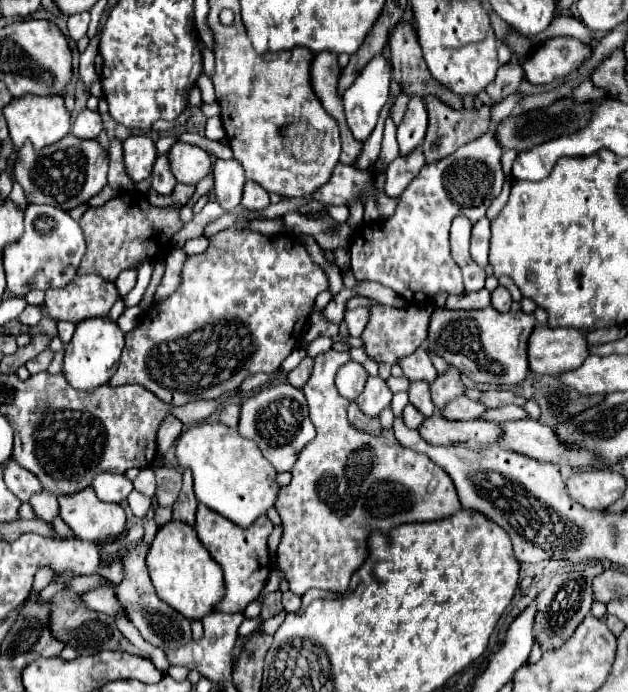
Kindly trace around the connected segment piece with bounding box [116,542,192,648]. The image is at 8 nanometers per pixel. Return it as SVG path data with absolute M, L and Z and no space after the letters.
M140 542L134 550L130 550L120 562L124 568L124 578L122 582L116 586L116 596L120 600L120 604L124 606L130 622L140 630L142 638L154 646L182 646L186 642L192 640L192 632L190 632L190 622L186 618L182 618L182 614L178 614L174 608L170 608L166 602L162 602L156 596L156 590L152 586L152 580L148 576L146 570L146 554L148 554L148 544Z

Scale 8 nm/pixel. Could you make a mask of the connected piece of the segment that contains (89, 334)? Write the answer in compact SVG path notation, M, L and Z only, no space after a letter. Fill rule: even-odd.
M86 318L78 322L76 332L66 346L64 356L66 380L78 390L94 390L106 384L118 368L122 350L124 350L124 332L110 318Z

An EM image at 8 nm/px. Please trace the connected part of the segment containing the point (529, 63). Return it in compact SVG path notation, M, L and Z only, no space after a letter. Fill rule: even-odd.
M560 36L560 38L552 38L552 40L546 40L544 44L540 44L522 64L524 68L524 76L526 80L530 80L532 84L550 84L554 82L556 78L564 78L572 72L576 72L592 54L592 46L580 42L578 38L572 38L572 36Z

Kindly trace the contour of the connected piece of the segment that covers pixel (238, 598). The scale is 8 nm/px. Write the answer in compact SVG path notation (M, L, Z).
M198 504L194 530L196 530L200 542L210 552L210 556L222 566L224 580L226 580L226 596L220 602L220 606L216 606L216 610L238 612L238 610L244 610L252 600L258 598L258 594L264 588L268 574L270 574L270 554L268 554L266 542L268 542L272 528L274 526L266 514L256 518L256 522L250 528L240 528L238 524L230 522L228 518L222 518L222 514L214 514L214 510L210 510L208 506Z

